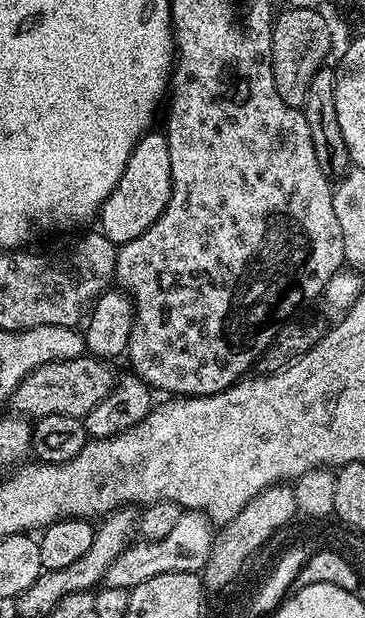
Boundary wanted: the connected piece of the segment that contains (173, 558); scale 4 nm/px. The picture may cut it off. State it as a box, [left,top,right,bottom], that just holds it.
[101,511,215,589]

